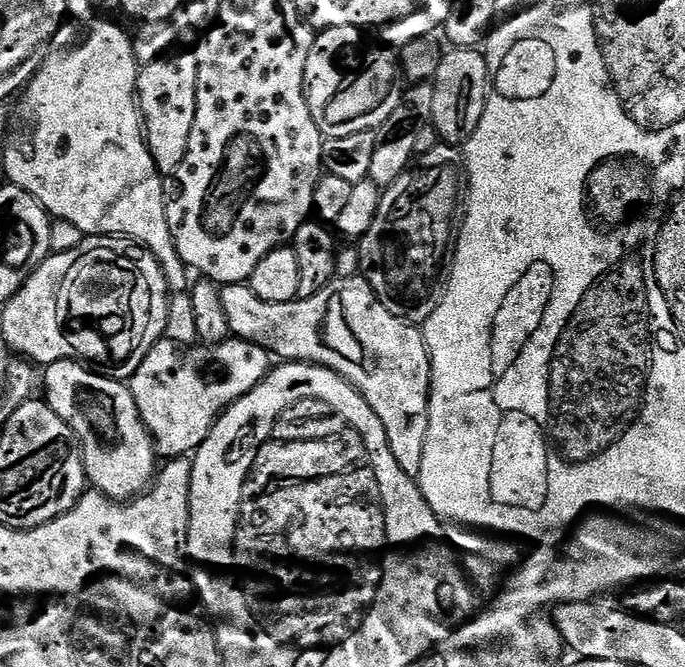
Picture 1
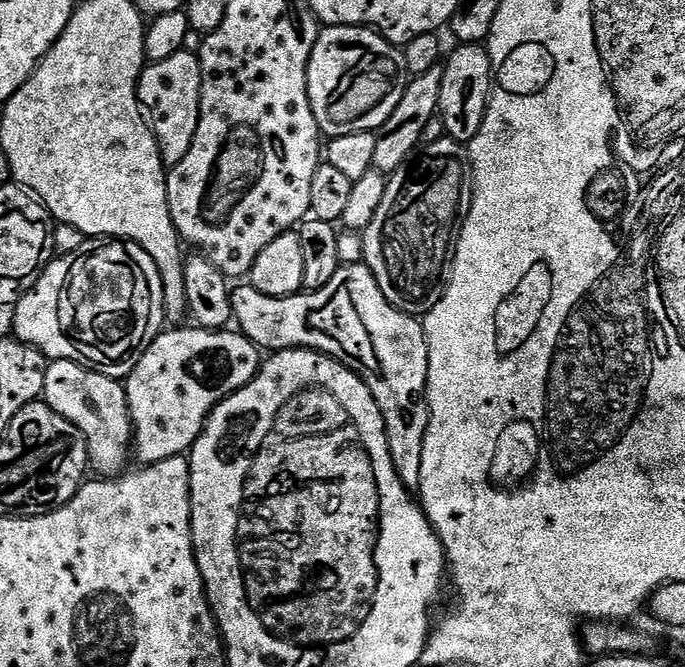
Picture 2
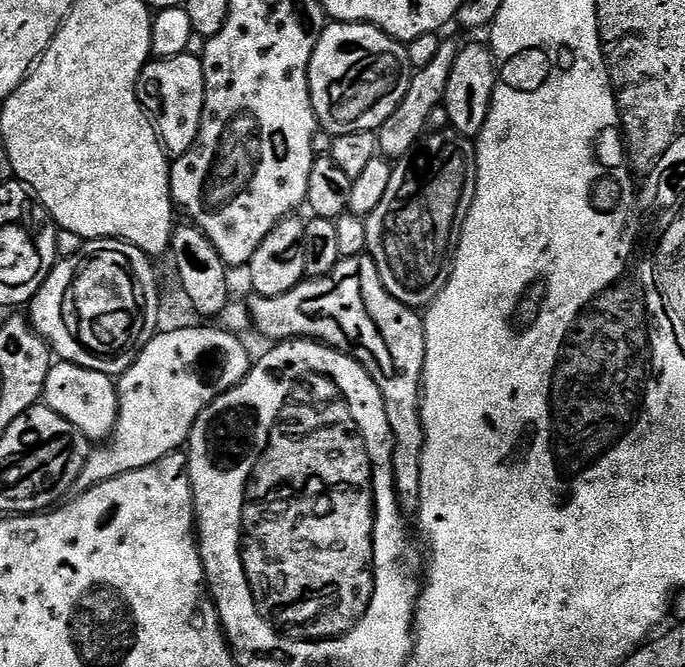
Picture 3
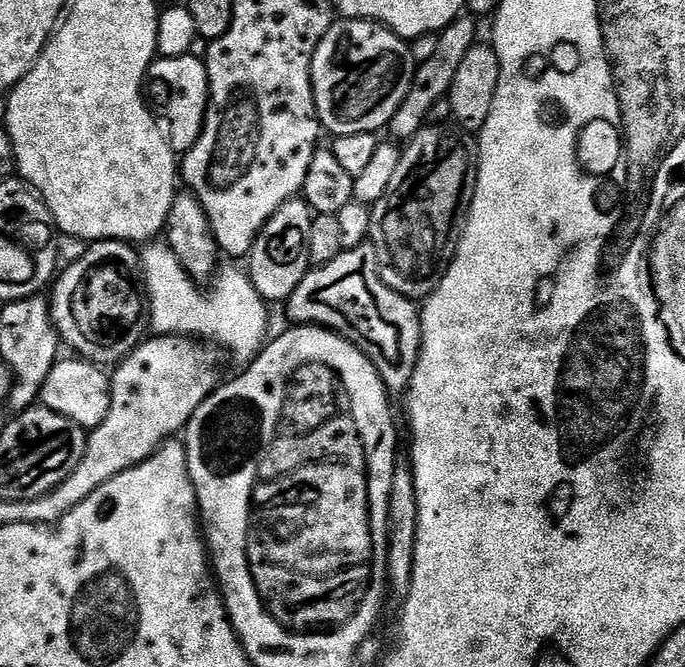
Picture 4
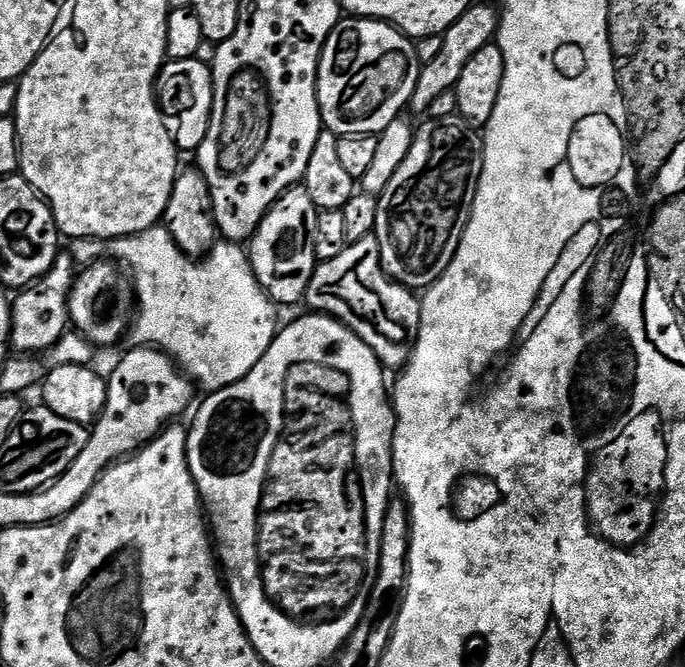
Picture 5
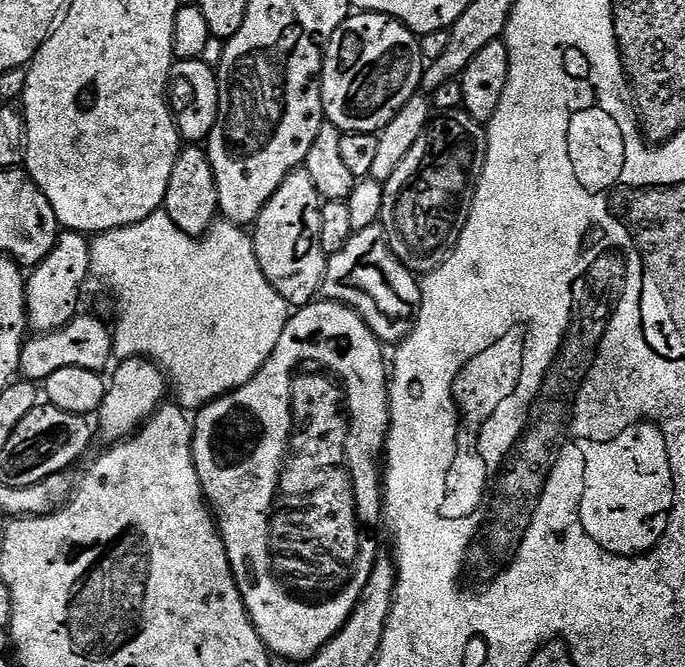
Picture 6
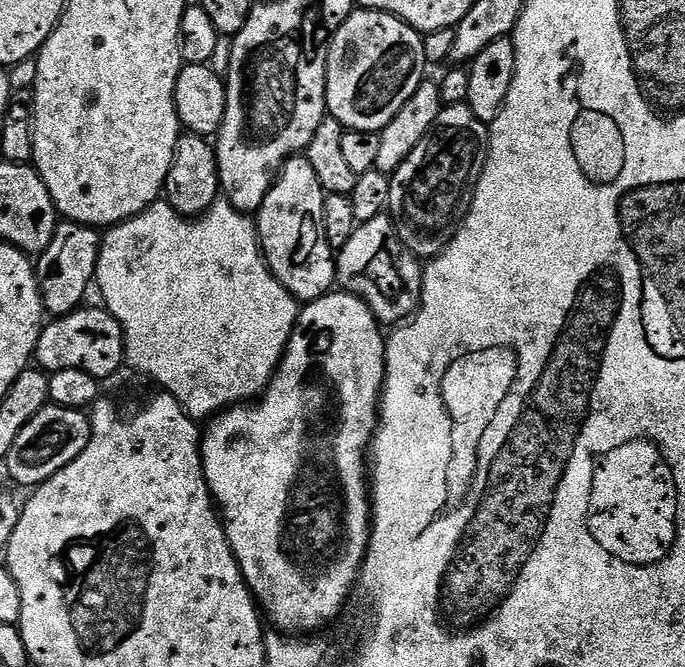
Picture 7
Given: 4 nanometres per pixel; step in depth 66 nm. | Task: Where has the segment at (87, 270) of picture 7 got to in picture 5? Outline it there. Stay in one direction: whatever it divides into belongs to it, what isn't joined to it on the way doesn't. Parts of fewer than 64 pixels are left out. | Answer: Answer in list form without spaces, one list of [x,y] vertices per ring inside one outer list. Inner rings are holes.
[[[67,254],[57,256],[51,270],[41,280],[35,280],[11,301],[12,327],[10,344],[20,354],[43,354],[69,331],[68,296],[76,284],[78,267]]]

